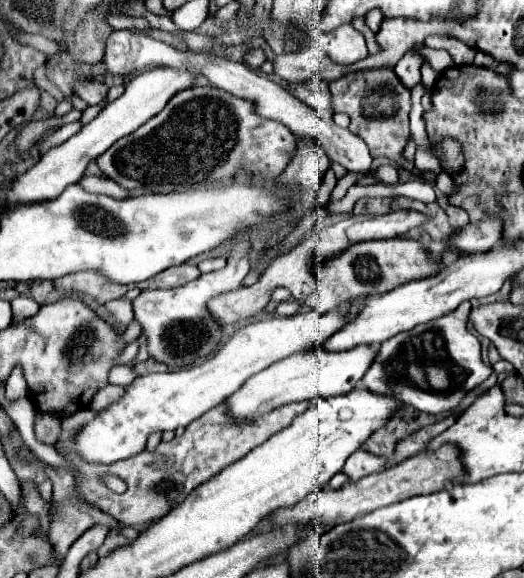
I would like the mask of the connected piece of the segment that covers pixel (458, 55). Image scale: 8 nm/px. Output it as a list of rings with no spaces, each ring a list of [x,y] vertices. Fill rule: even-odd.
[[[434,34],[432,38],[426,38],[426,46],[448,50],[456,66],[472,64],[476,56],[476,50],[472,50],[472,46],[464,46],[464,42],[456,42],[456,38],[444,38],[444,36]]]

